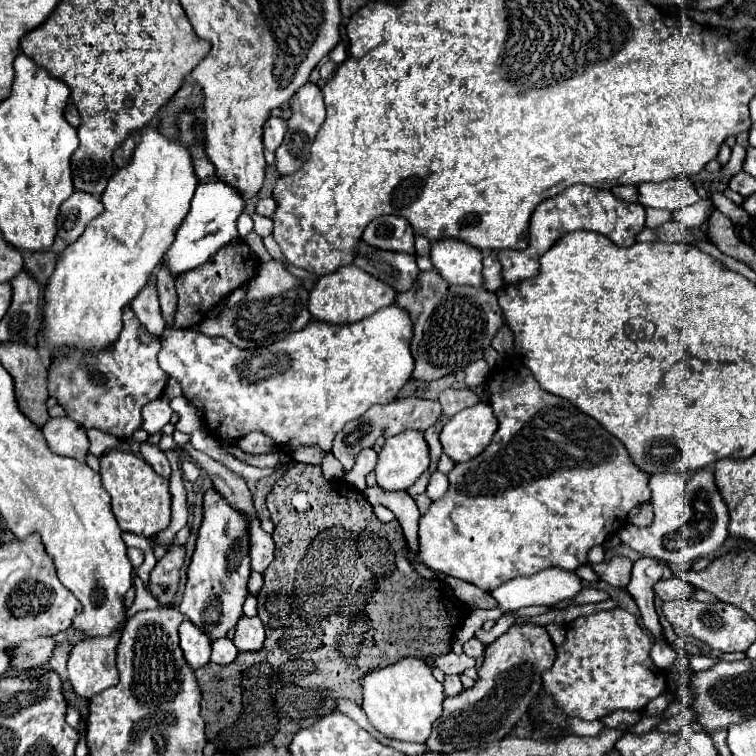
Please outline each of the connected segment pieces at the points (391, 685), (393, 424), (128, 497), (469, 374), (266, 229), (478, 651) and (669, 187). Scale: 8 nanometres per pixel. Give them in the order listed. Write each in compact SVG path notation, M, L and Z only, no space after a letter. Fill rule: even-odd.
M404 658L382 670L374 670L362 680L362 686L364 686L362 710L366 712L370 724L380 734L402 742L420 742L420 744L426 742L432 724L442 714L444 688L432 676L432 668L424 660Z
M408 396L408 398L396 398L388 404L374 404L368 412L364 412L364 416L348 422L334 438L332 450L336 450L336 458L342 462L344 472L350 472L354 468L356 456L362 448L372 448L376 444L376 438L384 436L390 438L394 434L400 434L408 428L416 428L416 430L426 430L428 426L436 424L436 420L442 416L442 408L438 400L424 400L424 398L416 398L416 396Z
M110 450L100 456L100 478L104 490L110 494L112 512L118 520L118 526L124 532L134 532L144 538L154 536L156 532L168 528L170 524L170 504L172 496L168 490L168 478L162 478L152 470L148 462L130 452Z
M484 359L472 361L465 368L465 383L469 387L484 385L490 374L490 367Z
M254 214L252 216L252 220L254 220L254 232L256 234L260 234L262 238L266 236L266 234L272 234L272 218L266 218L266 216L260 216L260 214Z
M470 638L470 640L464 644L464 652L466 652L468 656L472 656L472 658L480 658L480 656L484 654L484 646L482 646L482 642L478 642L476 638Z
M664 180L660 184L640 184L638 186L638 204L644 208L662 208L678 210L688 204L696 204L700 196L690 180Z

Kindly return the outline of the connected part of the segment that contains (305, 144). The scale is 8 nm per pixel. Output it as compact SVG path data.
M304 84L296 96L292 96L290 100L292 106L292 118L288 120L288 134L284 136L284 142L276 148L274 156L276 156L276 170L280 176L286 174L294 174L296 168L302 168L302 164L310 158L310 146L314 142L314 136L318 134L324 118L326 118L326 110L324 110L324 102L322 102L322 90L318 84Z

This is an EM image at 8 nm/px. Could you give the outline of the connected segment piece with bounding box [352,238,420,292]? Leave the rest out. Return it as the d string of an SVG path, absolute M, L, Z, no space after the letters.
M362 238L358 240L358 252L354 254L352 264L392 284L396 292L408 290L420 272L412 254L380 250L380 248L370 246Z

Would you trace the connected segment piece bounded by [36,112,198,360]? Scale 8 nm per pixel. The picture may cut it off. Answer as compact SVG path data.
M182 112L178 116L180 136L172 140L162 136L156 126L144 128L142 140L136 146L130 164L118 170L114 178L110 178L102 194L102 202L106 210L88 224L84 234L74 244L68 244L56 256L56 268L42 292L44 296L42 322L36 334L36 348L48 350L50 360L56 360L56 356L62 358L62 354L66 354L68 348L96 354L112 348L114 342L118 340L122 330L124 306L128 306L130 300L134 300L134 296L146 286L152 270L162 262L166 250L174 242L174 236L182 224L182 218L188 214L190 200L198 186L192 160L190 160L192 158L190 146L194 142L192 126L194 126L194 116L190 112L188 114Z

